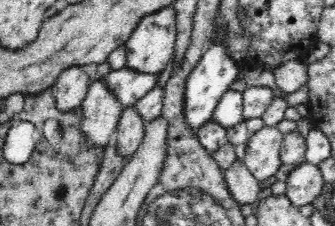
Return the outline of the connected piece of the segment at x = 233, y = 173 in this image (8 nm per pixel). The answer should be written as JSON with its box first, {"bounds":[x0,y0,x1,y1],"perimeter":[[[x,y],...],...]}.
{"bounds":[224,160,262,206],"perimeter":[[[236,160],[224,171],[225,181],[234,200],[241,206],[254,205],[259,197],[262,183],[252,176],[244,160]]]}

